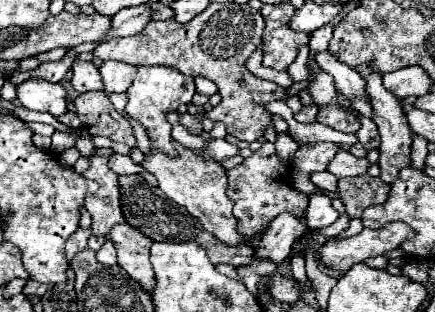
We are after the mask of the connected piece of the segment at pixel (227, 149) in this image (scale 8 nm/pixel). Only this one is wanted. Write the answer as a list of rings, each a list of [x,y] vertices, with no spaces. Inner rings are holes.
[[[211,139],[207,141],[207,151],[203,153],[205,159],[215,159],[215,161],[221,161],[221,159],[227,159],[227,157],[233,157],[237,155],[239,149],[227,141],[221,141],[221,139]]]

